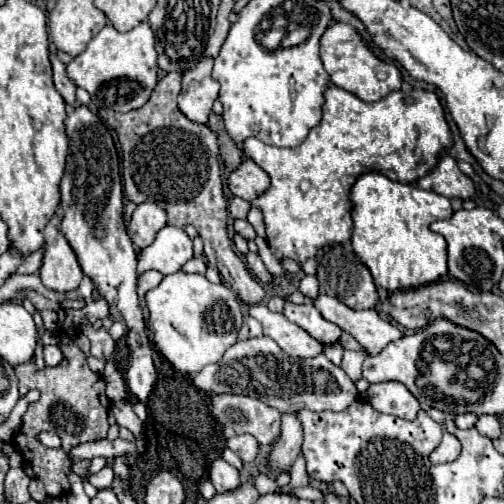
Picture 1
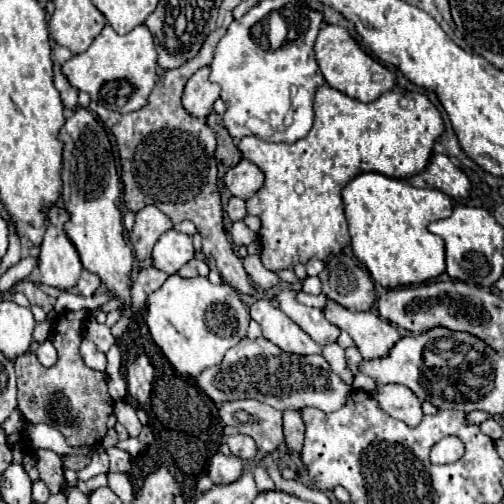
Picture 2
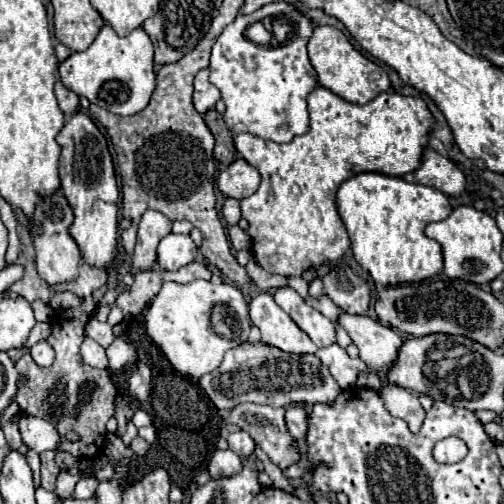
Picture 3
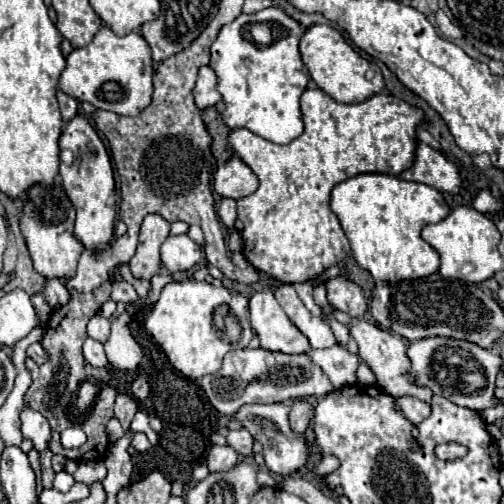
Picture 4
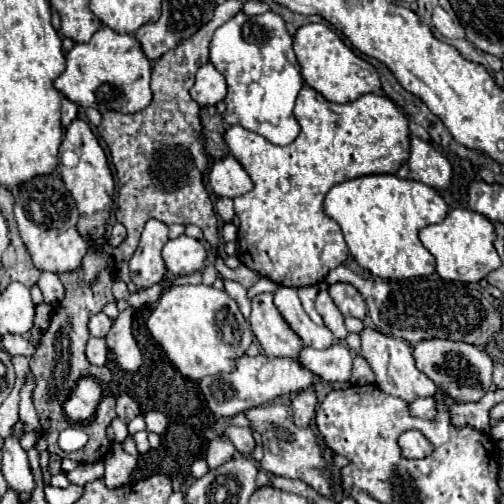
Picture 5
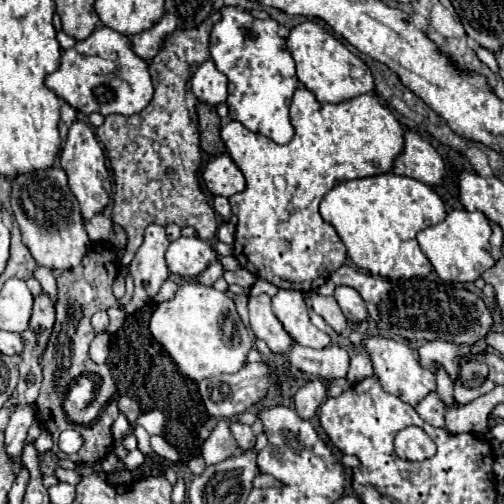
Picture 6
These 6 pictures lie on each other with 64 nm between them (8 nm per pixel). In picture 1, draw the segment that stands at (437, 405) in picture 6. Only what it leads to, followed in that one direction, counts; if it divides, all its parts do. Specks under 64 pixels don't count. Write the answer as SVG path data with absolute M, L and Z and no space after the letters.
M400 382L372 384L364 392L364 400L368 400L378 412L400 416L404 420L416 420L420 412L420 402Z

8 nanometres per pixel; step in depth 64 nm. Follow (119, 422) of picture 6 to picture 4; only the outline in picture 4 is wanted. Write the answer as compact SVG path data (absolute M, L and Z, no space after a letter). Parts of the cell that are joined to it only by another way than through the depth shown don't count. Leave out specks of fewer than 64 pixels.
M115 417L111 418L106 426L106 432L111 442L116 442L124 436L125 431Z

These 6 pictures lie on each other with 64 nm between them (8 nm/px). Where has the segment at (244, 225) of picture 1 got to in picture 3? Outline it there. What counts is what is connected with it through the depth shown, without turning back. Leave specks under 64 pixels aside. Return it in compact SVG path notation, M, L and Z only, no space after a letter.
M232 226L228 230L228 236L230 236L234 250L248 250L250 248L250 236L240 226Z

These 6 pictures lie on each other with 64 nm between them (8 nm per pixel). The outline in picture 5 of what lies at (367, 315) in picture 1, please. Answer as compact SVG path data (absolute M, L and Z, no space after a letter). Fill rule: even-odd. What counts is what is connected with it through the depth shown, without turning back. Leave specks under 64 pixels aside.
M364 328L358 334L348 334L346 338L346 344L350 350L354 352L360 352L370 368L374 370L376 374L376 384L390 396L398 396L406 402L412 402L412 400L418 400L420 396L434 396L436 394L436 384L432 380L428 380L428 376L424 376L424 372L420 372L416 368L416 360L412 356L412 348L408 342L400 340L400 338L390 338L390 336L384 336L382 332L378 330L372 330L372 328ZM360 338L362 338L362 352L360 352Z

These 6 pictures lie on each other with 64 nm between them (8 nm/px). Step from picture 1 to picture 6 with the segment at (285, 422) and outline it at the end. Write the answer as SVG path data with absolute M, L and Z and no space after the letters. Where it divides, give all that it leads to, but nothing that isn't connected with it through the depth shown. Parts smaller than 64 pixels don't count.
M316 378L298 388L298 392L294 396L294 404L296 404L296 412L300 418L308 420L316 414L320 404L326 400L326 392L328 392L330 384L332 384L332 380Z

